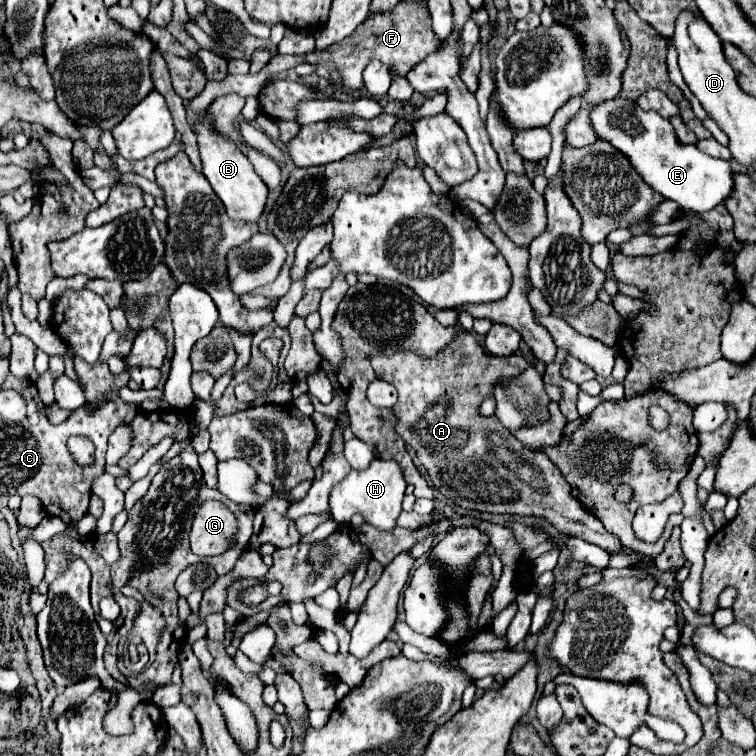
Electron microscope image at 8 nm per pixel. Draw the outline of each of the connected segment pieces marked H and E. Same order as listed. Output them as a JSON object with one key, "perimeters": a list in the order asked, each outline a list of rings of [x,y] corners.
{"perimeters":[[[[373,458],[365,470],[351,470],[331,492],[331,510],[339,525],[349,523],[354,514],[361,514],[367,524],[381,530],[393,530],[397,516],[401,514],[401,502],[405,496],[407,482],[403,470],[395,460]]],[[[619,96],[599,104],[589,104],[587,108],[597,138],[625,154],[643,182],[663,198],[677,202],[683,210],[709,212],[729,196],[733,188],[731,164],[703,154],[695,144],[681,144],[667,118],[653,110],[639,108],[635,100]]]]}

